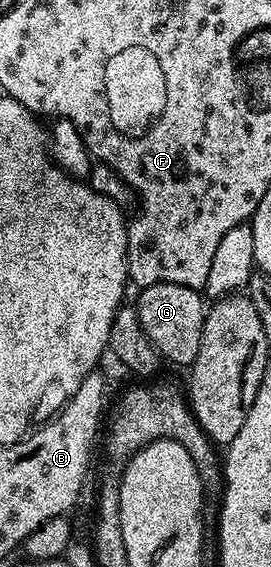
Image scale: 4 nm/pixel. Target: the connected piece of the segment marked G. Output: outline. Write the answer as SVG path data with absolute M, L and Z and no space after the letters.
M153 284L144 286L138 291L139 327L164 359L183 368L190 367L191 361L197 356L197 348L201 348L201 332L205 313L205 298L200 291L182 286L181 284Z

